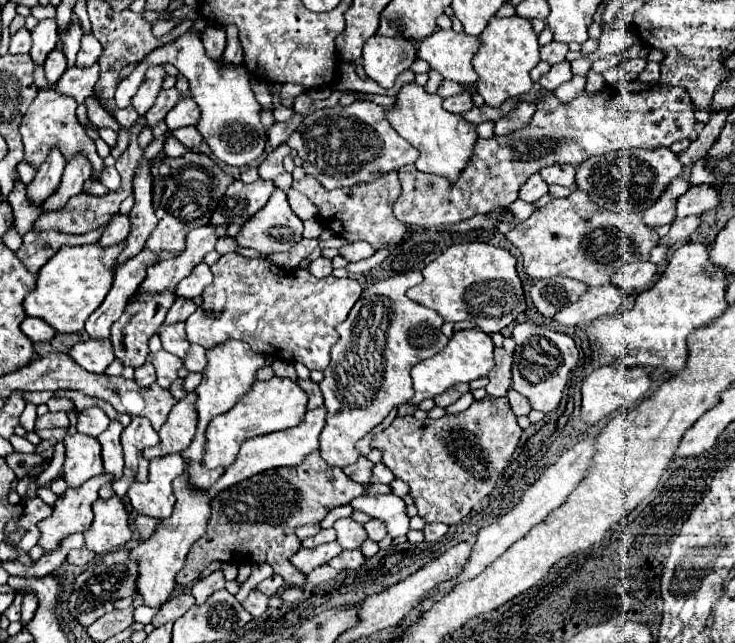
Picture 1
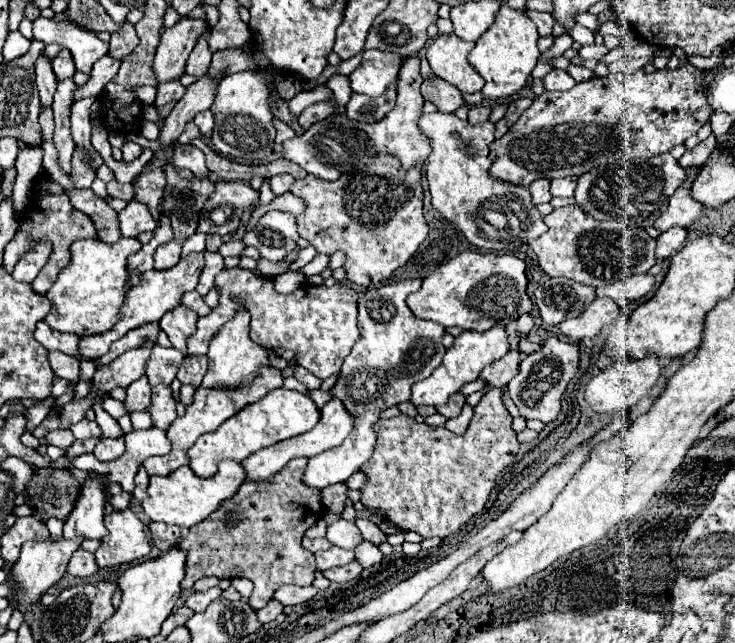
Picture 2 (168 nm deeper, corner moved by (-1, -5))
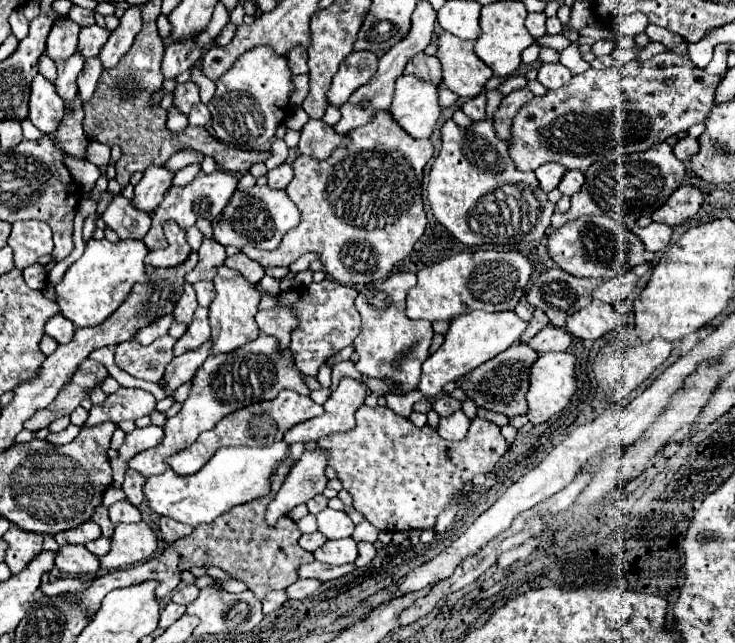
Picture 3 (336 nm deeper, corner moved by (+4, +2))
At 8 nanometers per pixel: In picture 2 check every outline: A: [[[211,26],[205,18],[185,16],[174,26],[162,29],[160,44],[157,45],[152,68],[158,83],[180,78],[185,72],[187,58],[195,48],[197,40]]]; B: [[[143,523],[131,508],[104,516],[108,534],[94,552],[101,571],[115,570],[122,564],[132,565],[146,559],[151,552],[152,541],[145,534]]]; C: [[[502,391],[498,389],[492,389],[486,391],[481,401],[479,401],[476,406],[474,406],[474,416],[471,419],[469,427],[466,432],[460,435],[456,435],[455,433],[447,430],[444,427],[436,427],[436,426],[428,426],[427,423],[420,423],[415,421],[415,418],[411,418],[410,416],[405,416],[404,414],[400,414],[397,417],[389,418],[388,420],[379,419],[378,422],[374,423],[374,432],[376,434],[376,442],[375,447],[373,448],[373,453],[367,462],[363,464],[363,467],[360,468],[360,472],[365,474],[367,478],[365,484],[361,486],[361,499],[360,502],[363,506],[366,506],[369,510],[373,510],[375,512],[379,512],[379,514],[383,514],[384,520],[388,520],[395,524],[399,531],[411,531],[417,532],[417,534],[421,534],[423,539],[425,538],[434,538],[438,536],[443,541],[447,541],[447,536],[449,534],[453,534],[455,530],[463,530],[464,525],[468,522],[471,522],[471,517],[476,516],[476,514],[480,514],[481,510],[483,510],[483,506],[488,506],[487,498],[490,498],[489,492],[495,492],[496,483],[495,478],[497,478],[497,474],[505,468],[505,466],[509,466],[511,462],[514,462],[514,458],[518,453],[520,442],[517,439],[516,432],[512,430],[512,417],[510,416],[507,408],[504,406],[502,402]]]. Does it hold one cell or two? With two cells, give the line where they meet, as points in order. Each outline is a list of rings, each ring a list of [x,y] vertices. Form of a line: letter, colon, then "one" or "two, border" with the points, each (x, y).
A: one
B: one
C: one

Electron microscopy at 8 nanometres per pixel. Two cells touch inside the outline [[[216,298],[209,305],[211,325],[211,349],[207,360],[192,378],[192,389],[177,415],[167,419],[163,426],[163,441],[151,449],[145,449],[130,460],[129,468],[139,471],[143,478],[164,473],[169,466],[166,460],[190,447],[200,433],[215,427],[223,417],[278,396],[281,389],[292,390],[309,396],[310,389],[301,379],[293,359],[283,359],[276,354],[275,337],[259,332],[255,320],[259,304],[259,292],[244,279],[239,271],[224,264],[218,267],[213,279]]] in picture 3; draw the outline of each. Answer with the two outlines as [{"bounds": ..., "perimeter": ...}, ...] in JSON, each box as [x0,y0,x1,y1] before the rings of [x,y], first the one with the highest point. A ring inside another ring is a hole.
[{"bounds":[209,264,259,356],"perimeter":[[[224,264],[218,267],[217,275],[213,279],[216,298],[209,305],[209,320],[211,325],[211,349],[209,356],[223,356],[237,352],[259,337],[258,324],[255,320],[259,304],[259,292],[253,284],[244,279],[239,271],[235,271]]]},{"bounds":[129,332,310,478],"perimeter":[[[260,332],[259,337],[237,352],[227,353],[223,356],[209,356],[192,378],[192,389],[186,401],[182,404],[177,415],[167,419],[163,426],[163,441],[151,449],[145,449],[130,460],[129,468],[139,471],[143,478],[164,473],[169,466],[166,460],[190,447],[197,441],[200,433],[215,427],[223,417],[278,396],[281,389],[292,390],[296,393],[309,396],[310,389],[301,379],[293,359],[283,359],[276,354],[277,341],[275,337]]]}]

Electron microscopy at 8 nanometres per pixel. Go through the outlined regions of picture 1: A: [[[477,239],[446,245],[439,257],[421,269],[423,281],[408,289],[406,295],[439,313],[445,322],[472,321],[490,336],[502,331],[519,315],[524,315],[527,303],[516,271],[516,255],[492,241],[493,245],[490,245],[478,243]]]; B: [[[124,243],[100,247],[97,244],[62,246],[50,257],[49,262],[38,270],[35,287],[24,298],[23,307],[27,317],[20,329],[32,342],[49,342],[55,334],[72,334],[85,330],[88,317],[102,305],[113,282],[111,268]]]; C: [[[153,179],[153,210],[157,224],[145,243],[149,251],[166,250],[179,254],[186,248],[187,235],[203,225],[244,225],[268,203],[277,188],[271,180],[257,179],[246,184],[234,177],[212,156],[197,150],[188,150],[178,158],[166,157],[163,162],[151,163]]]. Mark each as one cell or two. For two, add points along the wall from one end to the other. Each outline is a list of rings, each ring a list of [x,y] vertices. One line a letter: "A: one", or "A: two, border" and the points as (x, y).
A: one
B: two, border (27, 317), (41, 318), (57, 332)
C: two, border (235, 180), (225, 190), (218, 202), (209, 218), (210, 223)

